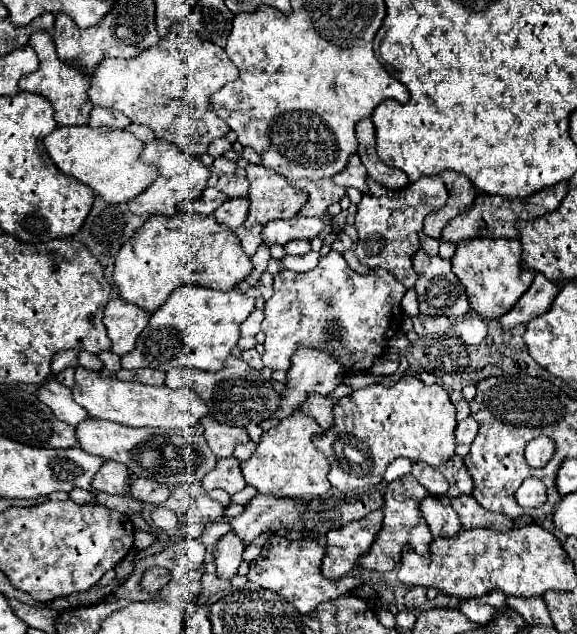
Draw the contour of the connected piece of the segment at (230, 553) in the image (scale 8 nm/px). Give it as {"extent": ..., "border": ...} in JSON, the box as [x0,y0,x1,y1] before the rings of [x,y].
{"extent":[214,531,246,579],"border":[[[234,531],[226,533],[214,547],[214,563],[216,563],[216,577],[232,579],[242,563],[242,553],[246,543],[234,535]]]}

